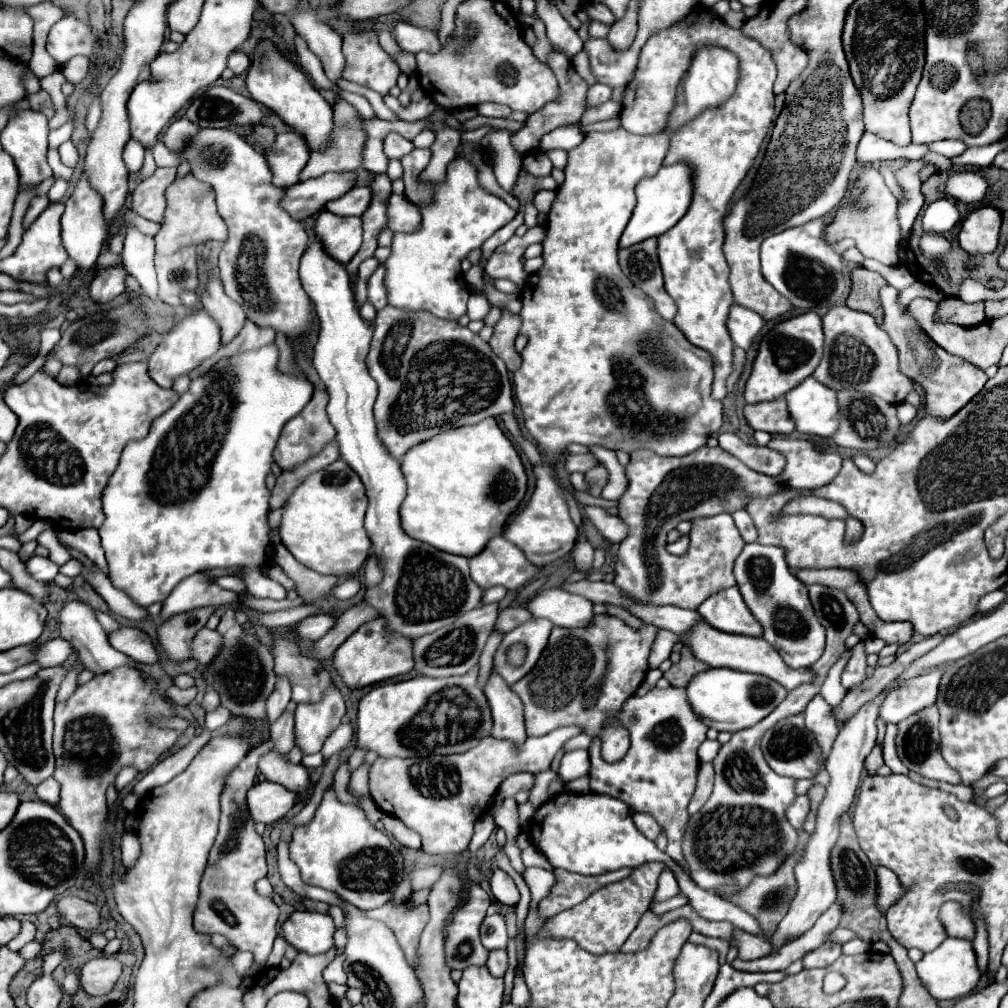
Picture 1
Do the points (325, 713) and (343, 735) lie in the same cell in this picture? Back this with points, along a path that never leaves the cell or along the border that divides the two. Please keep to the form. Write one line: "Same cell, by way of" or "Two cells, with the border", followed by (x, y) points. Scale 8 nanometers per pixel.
Two cells, with the border (320, 752), (322, 746), (324, 745), (324, 742), (326, 741), (326, 738), (328, 738), (328, 736), (331, 735), (331, 733), (342, 723)

